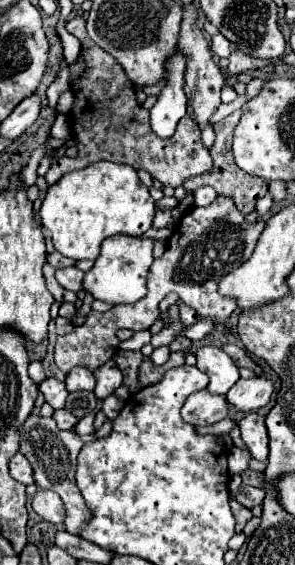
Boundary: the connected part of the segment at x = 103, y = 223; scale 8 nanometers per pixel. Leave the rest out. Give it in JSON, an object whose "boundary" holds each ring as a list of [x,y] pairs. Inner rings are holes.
{"boundary":[[[96,162],[84,170],[64,174],[60,182],[48,188],[40,208],[42,224],[52,232],[54,248],[72,260],[94,260],[102,240],[108,236],[142,236],[152,226],[154,214],[154,198],[140,182],[136,170],[114,162]]]}

